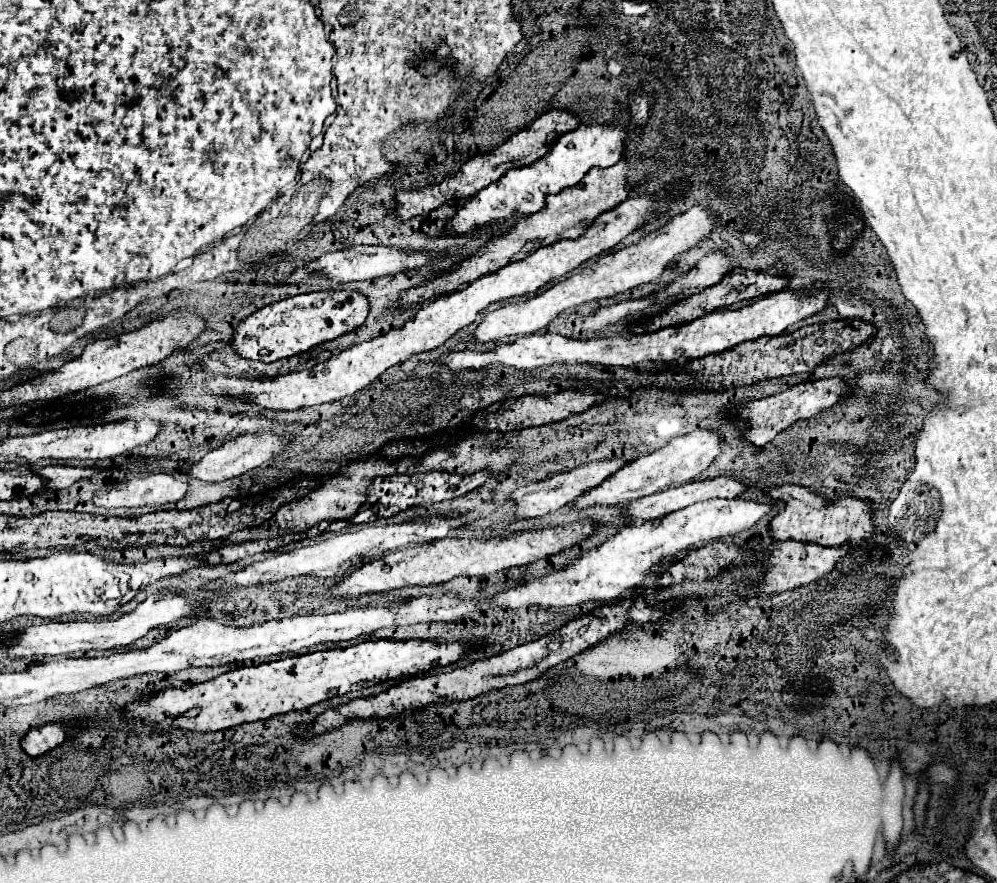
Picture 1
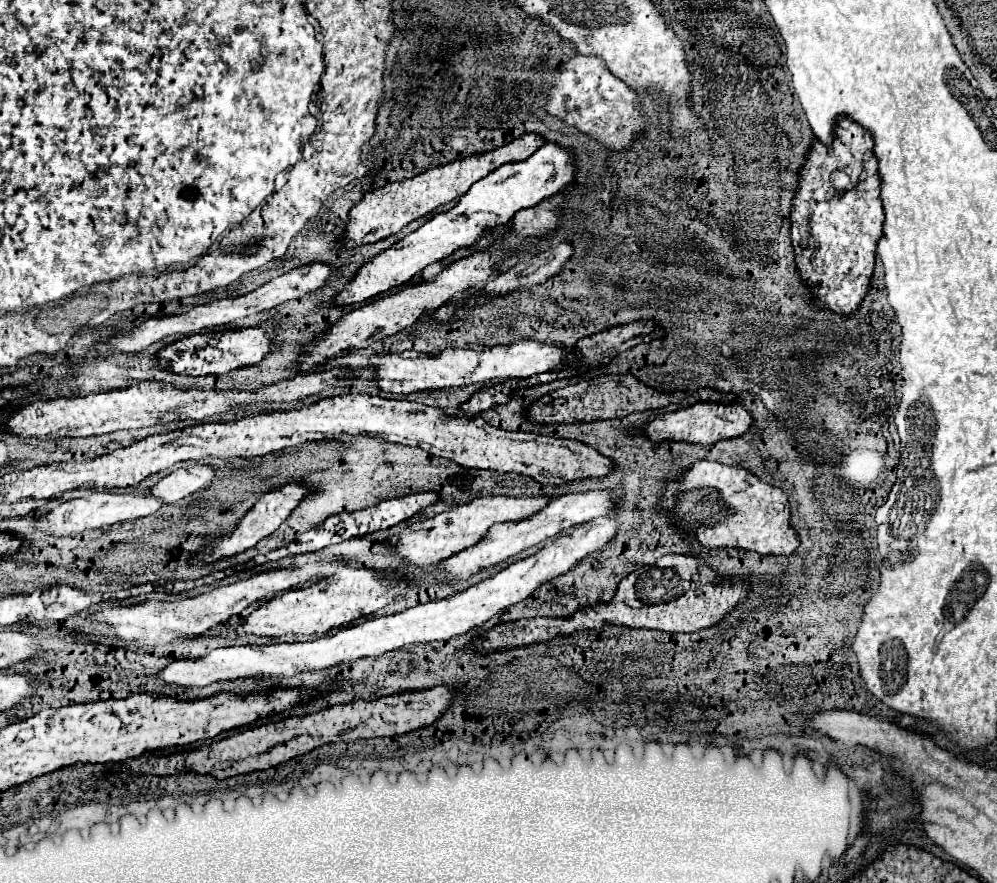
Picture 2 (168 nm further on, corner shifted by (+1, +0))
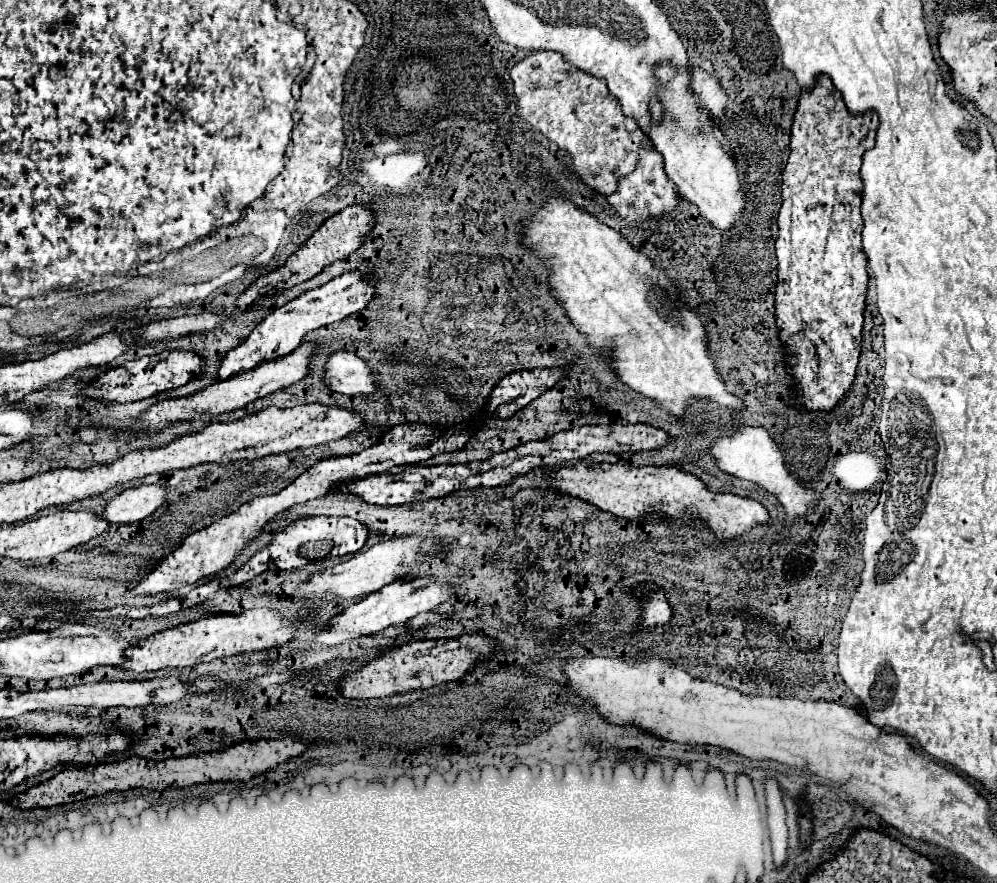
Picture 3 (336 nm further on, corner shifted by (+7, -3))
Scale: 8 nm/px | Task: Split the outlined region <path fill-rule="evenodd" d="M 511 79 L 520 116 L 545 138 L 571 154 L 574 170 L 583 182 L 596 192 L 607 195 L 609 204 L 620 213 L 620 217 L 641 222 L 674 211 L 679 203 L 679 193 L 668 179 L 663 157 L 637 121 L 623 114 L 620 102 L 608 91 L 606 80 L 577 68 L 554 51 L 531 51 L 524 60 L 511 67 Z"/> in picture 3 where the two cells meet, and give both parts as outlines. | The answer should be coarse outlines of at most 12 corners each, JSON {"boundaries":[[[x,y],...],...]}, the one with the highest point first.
{"boundaries":[[[560,53],[511,67],[520,116],[600,194],[654,148]],[[641,150],[635,172],[607,195],[620,217],[672,213],[679,193],[663,157]]]}

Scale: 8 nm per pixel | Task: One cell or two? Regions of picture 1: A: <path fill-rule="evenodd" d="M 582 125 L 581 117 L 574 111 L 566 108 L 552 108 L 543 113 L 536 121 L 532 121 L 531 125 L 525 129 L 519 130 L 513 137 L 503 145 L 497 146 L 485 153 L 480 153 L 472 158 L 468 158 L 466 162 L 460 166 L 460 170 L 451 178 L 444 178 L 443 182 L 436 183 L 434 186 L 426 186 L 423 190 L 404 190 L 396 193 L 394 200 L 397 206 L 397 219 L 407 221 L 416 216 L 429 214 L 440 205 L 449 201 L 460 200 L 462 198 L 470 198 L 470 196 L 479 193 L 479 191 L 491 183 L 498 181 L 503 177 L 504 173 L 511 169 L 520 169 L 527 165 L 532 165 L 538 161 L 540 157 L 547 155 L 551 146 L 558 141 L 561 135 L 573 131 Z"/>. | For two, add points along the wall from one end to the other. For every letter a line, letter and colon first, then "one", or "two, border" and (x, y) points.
A: one

